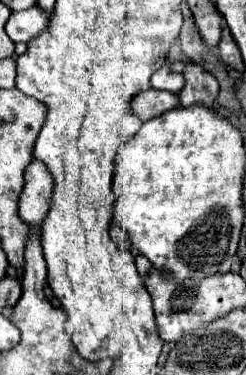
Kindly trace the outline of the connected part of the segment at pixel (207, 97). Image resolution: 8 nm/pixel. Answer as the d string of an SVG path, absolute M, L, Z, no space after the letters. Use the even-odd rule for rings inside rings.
M186 65L184 75L186 85L180 91L180 105L190 107L204 103L204 107L212 107L218 97L218 81L200 65Z

